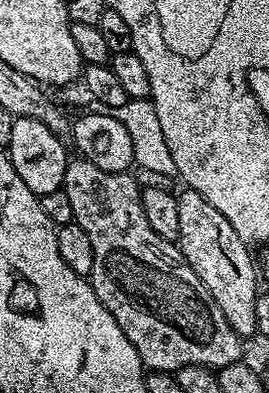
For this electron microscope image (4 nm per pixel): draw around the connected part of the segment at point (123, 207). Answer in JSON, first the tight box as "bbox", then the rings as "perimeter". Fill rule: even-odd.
{"bbox":[62,157,245,373],"perimeter":[[[72,157],[69,158],[66,165],[62,189],[66,193],[66,197],[70,197],[70,209],[74,209],[74,222],[82,225],[82,229],[86,229],[86,234],[90,236],[90,246],[94,249],[94,269],[90,276],[90,282],[94,293],[98,297],[98,301],[102,301],[102,305],[106,305],[106,309],[112,314],[114,321],[118,321],[118,329],[122,329],[122,333],[126,333],[126,337],[130,337],[130,345],[134,345],[134,349],[138,349],[138,357],[149,372],[167,371],[175,373],[186,365],[219,369],[226,365],[239,363],[245,358],[245,340],[230,327],[230,321],[226,321],[226,313],[222,313],[222,309],[218,309],[218,301],[214,301],[214,297],[210,297],[210,293],[206,289],[206,285],[202,285],[198,273],[194,273],[192,266],[184,260],[184,255],[180,252],[179,246],[175,242],[164,240],[150,227],[150,222],[146,219],[146,213],[140,204],[142,187],[141,184],[136,184],[136,179],[132,176],[132,173],[128,171],[106,172],[103,169],[98,169],[88,159]]]}

